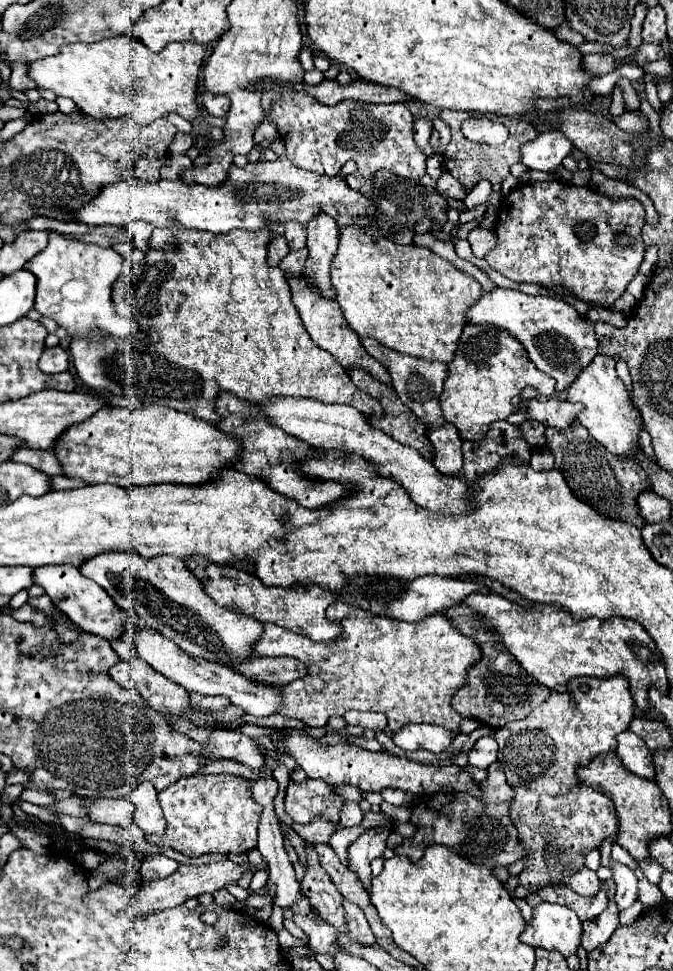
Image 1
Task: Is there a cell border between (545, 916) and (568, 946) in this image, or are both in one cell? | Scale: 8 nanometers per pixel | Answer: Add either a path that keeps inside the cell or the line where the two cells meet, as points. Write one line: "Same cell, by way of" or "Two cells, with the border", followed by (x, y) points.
Same cell, by way of (563, 944)

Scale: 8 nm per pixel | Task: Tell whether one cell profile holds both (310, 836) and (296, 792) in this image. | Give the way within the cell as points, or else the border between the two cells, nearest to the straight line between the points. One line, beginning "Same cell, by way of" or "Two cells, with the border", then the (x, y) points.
Two cells, with the border (294, 822), (305, 824), (312, 821), (313, 817), (321, 816), (339, 825)

